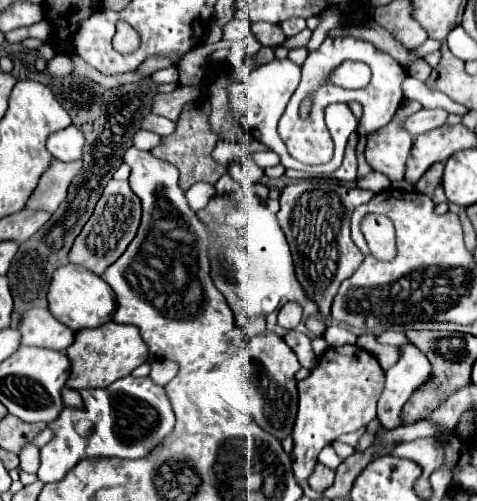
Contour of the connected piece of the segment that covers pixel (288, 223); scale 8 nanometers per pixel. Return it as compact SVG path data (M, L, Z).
M297 180L295 184L287 184L281 190L281 210L277 212L277 220L293 254L297 280L303 286L307 298L317 304L323 318L329 316L331 300L339 284L349 278L363 262L363 254L351 240L349 224L355 206L369 202L373 196L375 192L371 190L351 188L351 208L345 208L341 202L339 184L333 180Z

